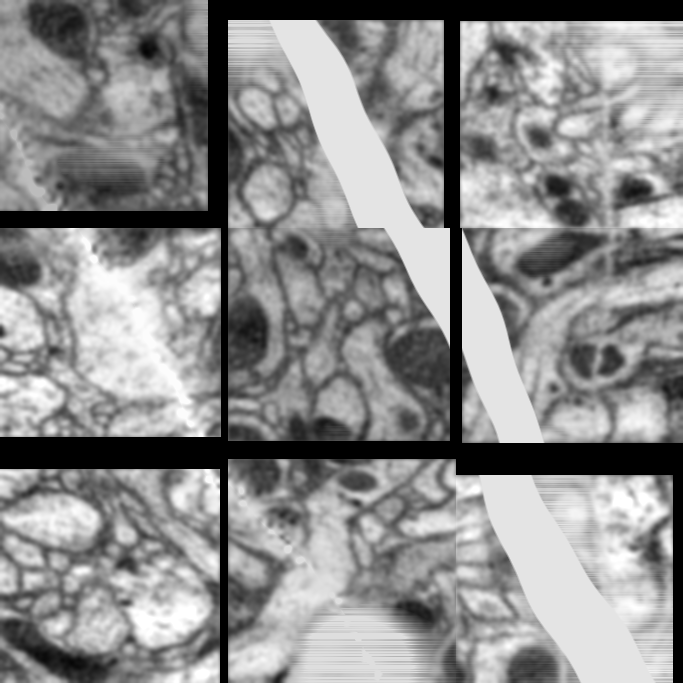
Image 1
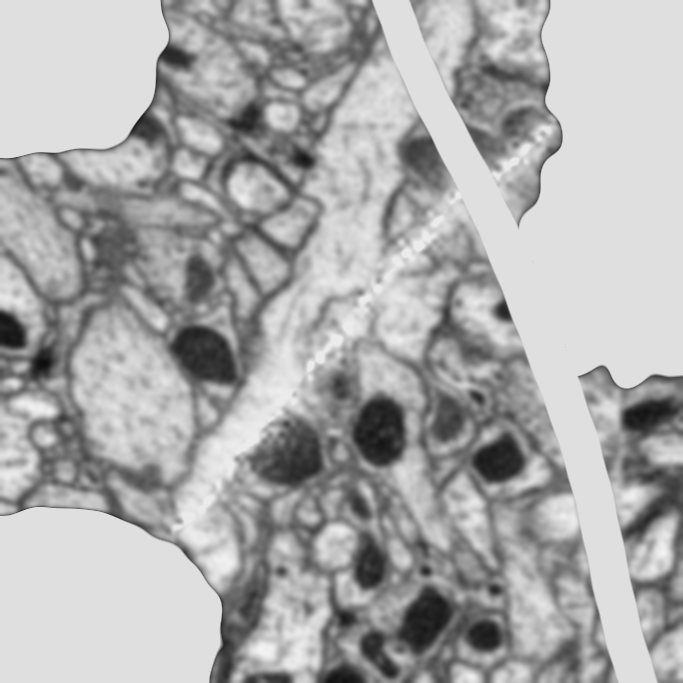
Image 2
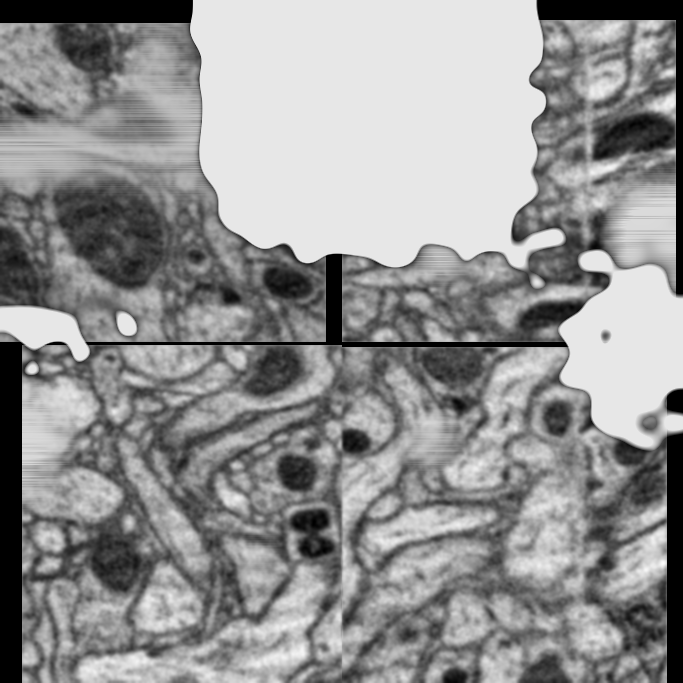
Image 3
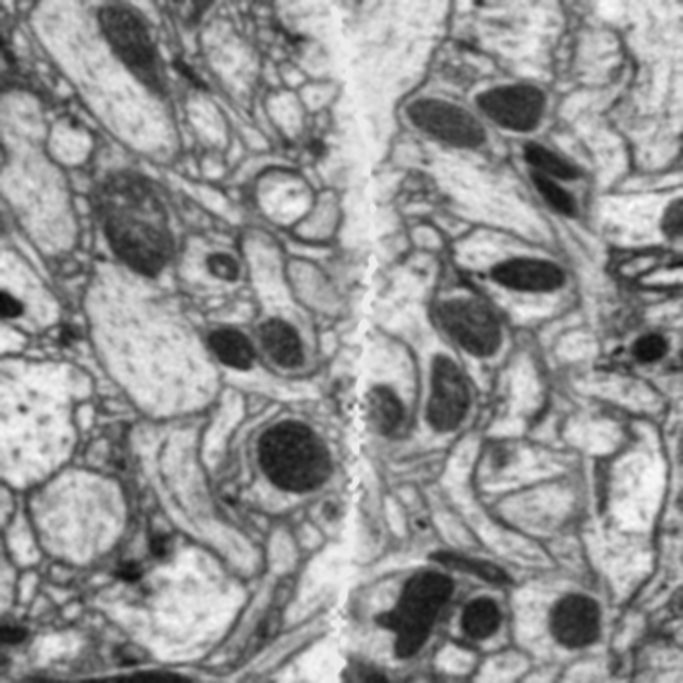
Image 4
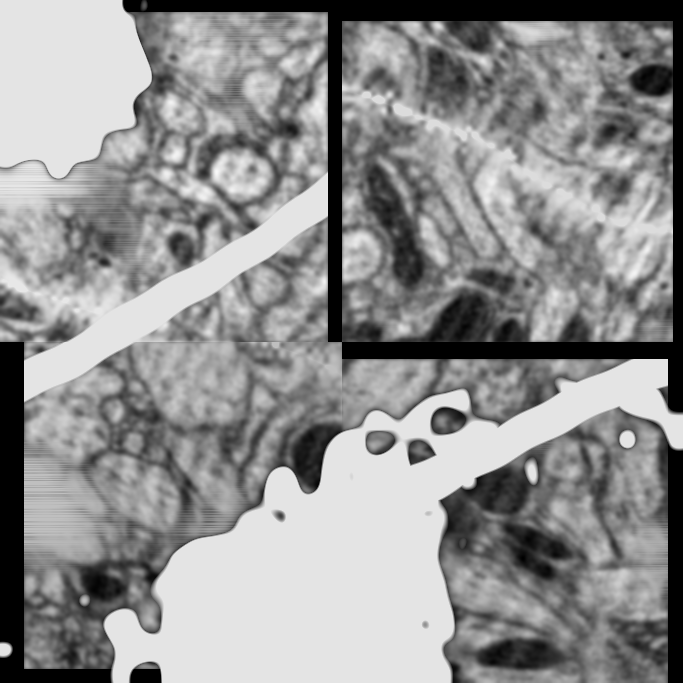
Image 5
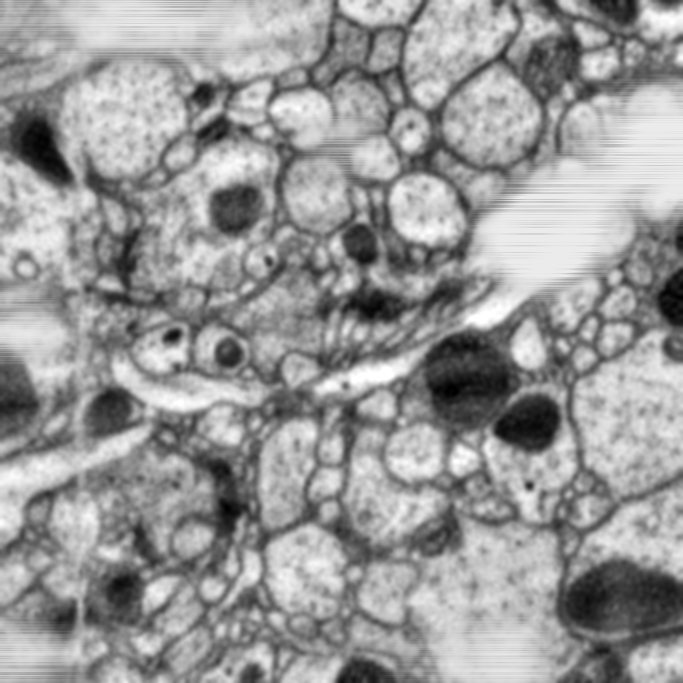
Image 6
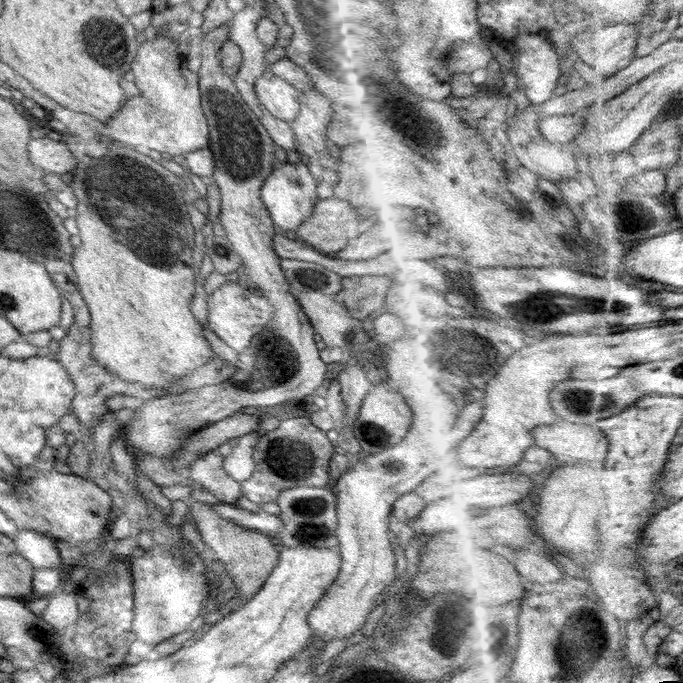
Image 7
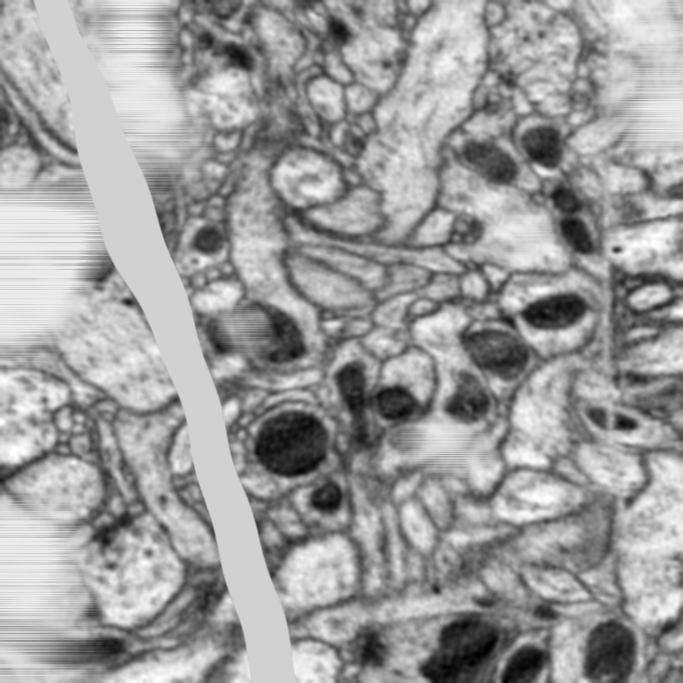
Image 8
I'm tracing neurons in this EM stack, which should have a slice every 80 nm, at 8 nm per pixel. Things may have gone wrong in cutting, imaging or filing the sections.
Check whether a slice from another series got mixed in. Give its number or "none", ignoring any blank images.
6

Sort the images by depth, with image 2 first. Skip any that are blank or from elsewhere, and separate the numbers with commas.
2, 5, 4, 8, 1, 7, 3

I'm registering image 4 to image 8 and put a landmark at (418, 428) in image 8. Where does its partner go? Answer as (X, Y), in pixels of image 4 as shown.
(402, 438)

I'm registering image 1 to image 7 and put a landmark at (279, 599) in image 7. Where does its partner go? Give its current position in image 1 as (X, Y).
(281, 617)

